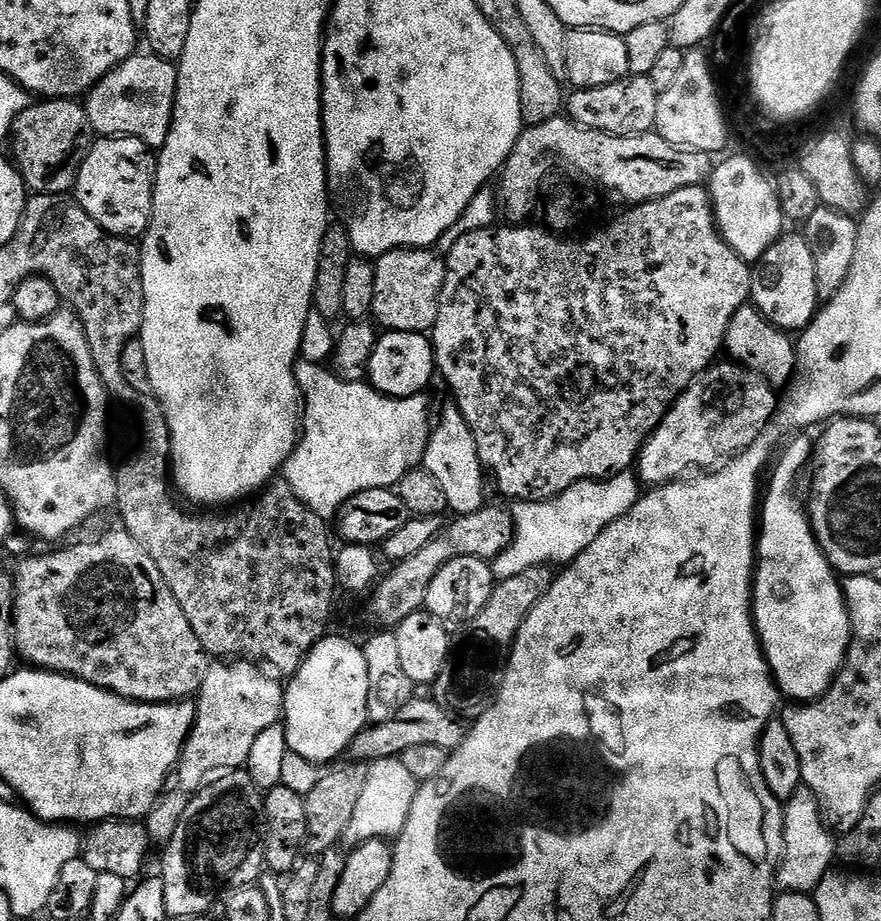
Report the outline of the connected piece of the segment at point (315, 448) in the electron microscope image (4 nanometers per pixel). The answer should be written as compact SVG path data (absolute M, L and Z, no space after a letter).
M297 359L296 385L300 387L302 397L302 427L296 448L283 466L282 478L307 508L328 522L354 494L371 488L395 489L407 472L421 467L428 445L430 423L427 395L393 400L377 392L367 382L339 379L329 369L328 373L326 368L323 363Z

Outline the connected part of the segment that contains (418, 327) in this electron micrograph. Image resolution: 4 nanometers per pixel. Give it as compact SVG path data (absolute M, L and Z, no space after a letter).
M396 248L379 257L375 266L376 285L371 315L381 325L384 323L385 329L394 332L427 333L438 318L440 291L446 271L445 261L435 251L426 248Z

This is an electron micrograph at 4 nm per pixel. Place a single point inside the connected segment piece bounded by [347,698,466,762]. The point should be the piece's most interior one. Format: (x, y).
(421, 722)

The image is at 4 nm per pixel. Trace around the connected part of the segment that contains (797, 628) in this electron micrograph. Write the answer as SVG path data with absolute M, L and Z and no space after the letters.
M800 434L788 444L788 449L779 456L775 461L774 467L771 469L770 475L766 480L766 487L762 492L762 507L758 512L758 539L756 542L756 570L754 573L754 583L752 585L752 614L756 621L756 635L760 638L760 646L764 649L764 656L768 659L768 669L772 671L772 678L776 682L777 689L785 697L788 696L792 702L811 702L819 700L824 695L824 691L832 685L832 679L840 672L840 667L844 664L844 658L848 654L848 645L852 638L852 623L848 617L848 606L844 602L844 589L841 581L838 579L837 573L834 571L828 559L824 557L824 552L820 548L820 543L816 541L816 535L812 533L812 524L808 520L805 501L802 499L802 492L796 489L796 483L800 480L800 471L809 467L810 461L814 456L813 441L808 441L807 435Z

